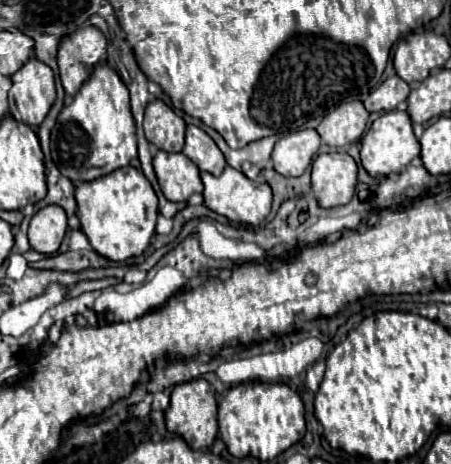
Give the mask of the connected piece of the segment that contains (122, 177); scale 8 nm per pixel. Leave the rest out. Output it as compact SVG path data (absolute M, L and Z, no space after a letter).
M124 166L110 172L110 176L100 176L98 180L80 184L76 188L76 202L82 232L100 256L122 262L140 256L148 248L156 228L158 198L146 176L134 166Z

